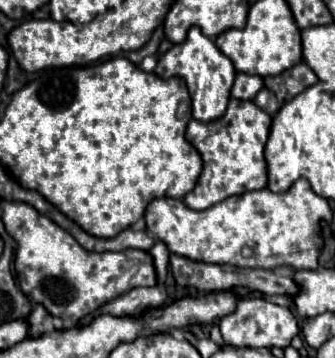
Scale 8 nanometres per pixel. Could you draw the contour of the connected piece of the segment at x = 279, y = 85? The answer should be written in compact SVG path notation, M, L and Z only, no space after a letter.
M300 61L298 65L282 71L280 75L264 77L266 89L270 89L280 103L294 99L298 93L312 87L316 81L318 81L316 73L304 61Z

